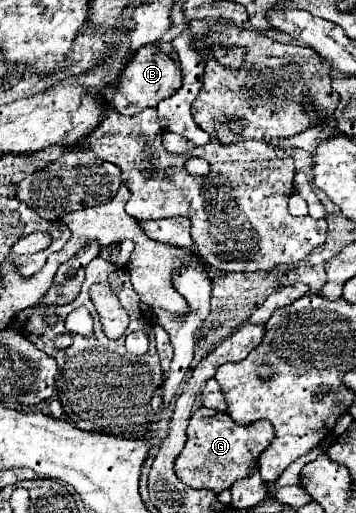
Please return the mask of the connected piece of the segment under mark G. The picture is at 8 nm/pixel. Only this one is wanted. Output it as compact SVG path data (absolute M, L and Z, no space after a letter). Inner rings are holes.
M200 407L192 413L188 423L188 441L182 453L176 457L176 475L192 489L212 489L220 493L230 489L238 479L244 479L252 471L252 463L268 449L274 439L274 429L268 421L256 421L250 425L236 425L232 417L222 411Z

